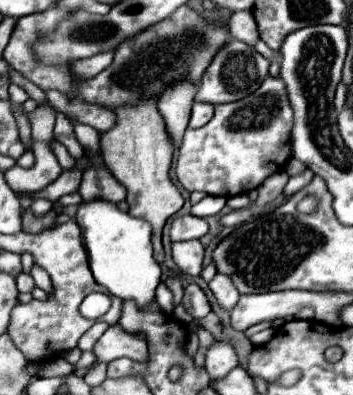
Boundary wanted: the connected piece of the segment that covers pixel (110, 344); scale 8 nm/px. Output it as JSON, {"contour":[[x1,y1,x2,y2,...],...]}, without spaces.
{"contour":[[119,324,109,326,109,330,97,340,93,352,97,356,97,362,107,362,107,364,121,356,127,356,139,364,147,362,149,358,147,342,141,340,139,336,125,332]]}

